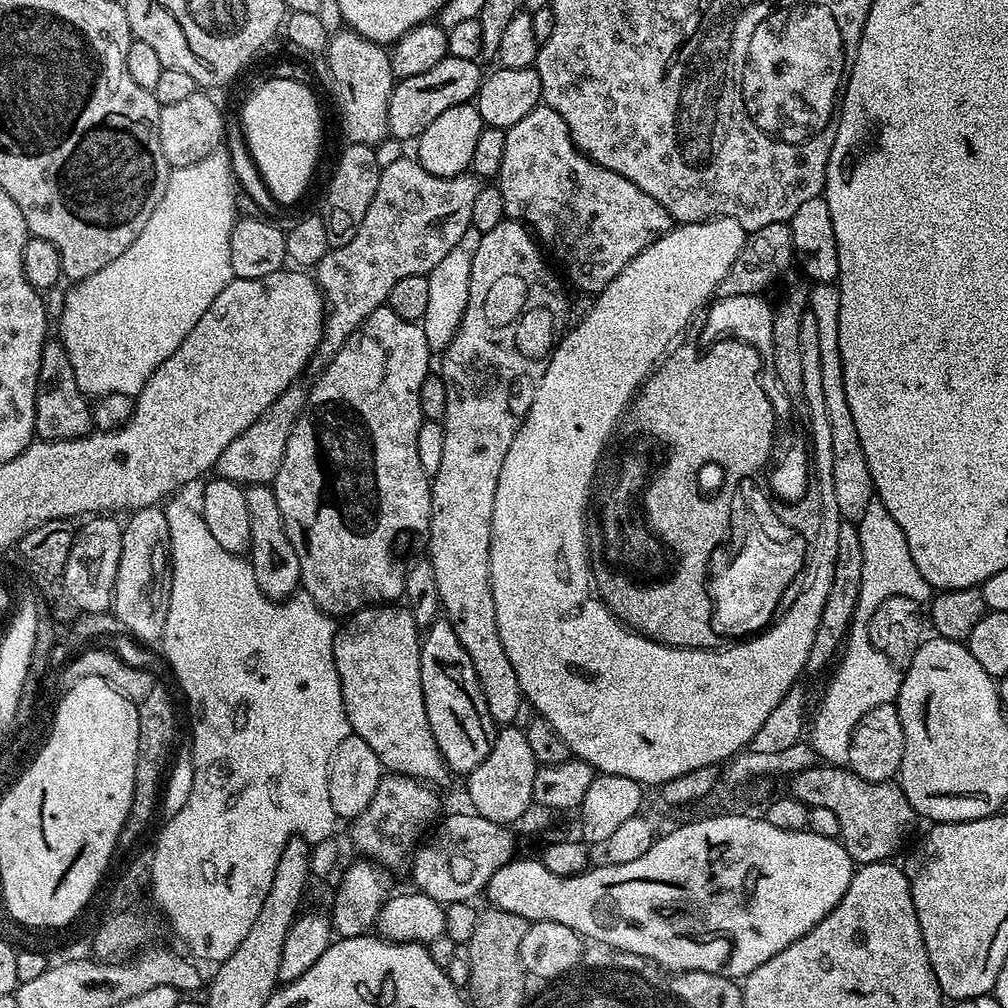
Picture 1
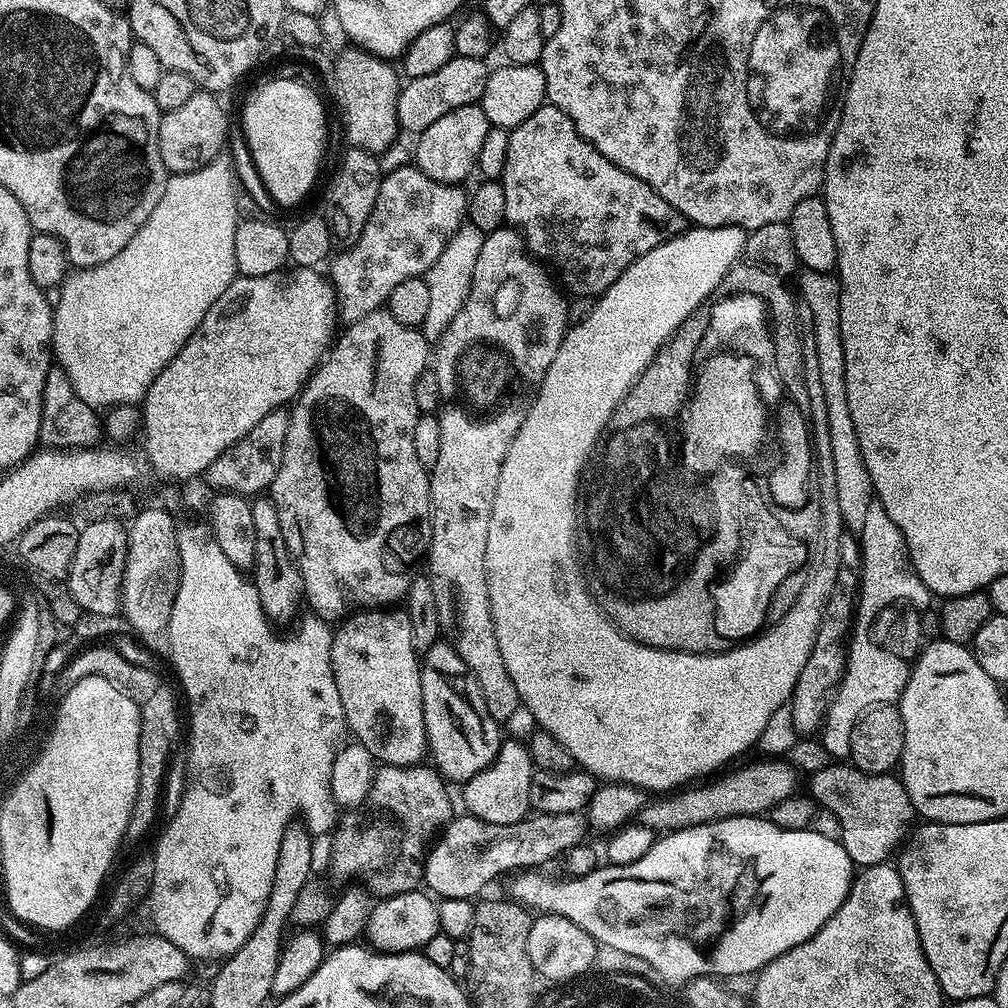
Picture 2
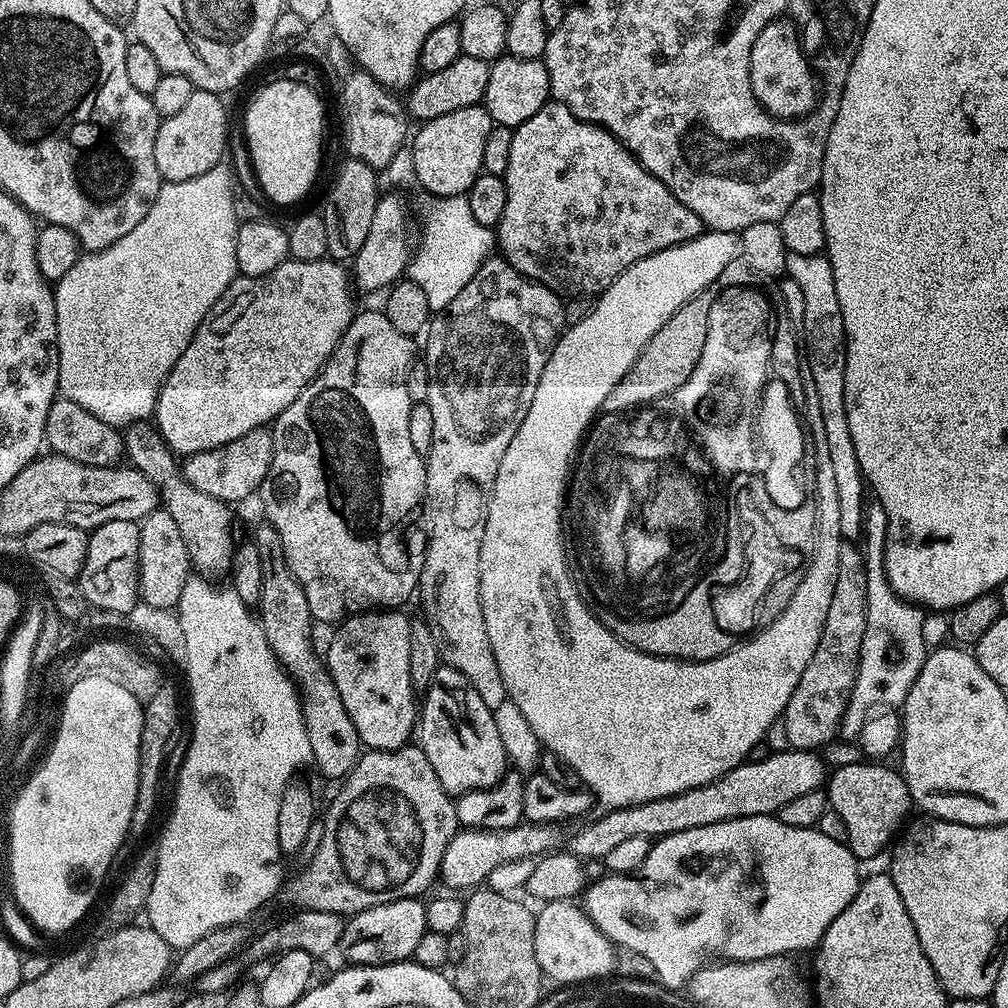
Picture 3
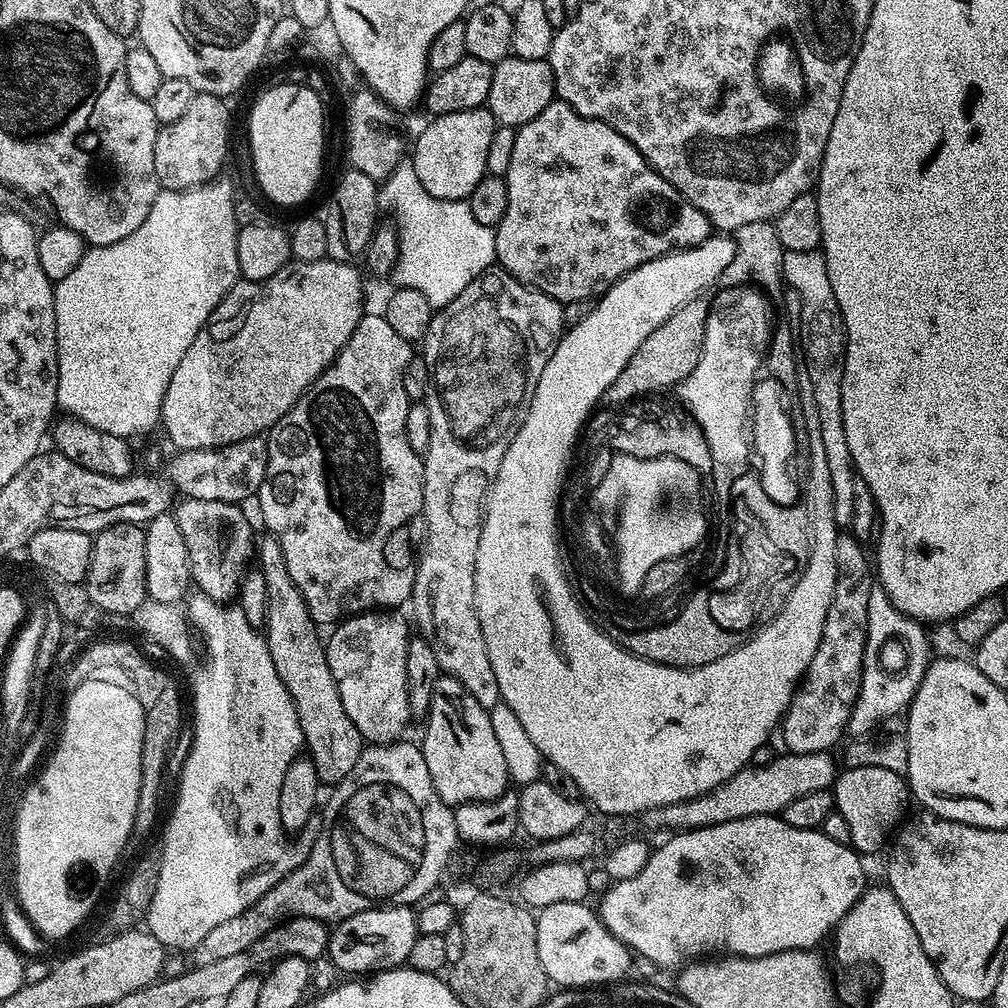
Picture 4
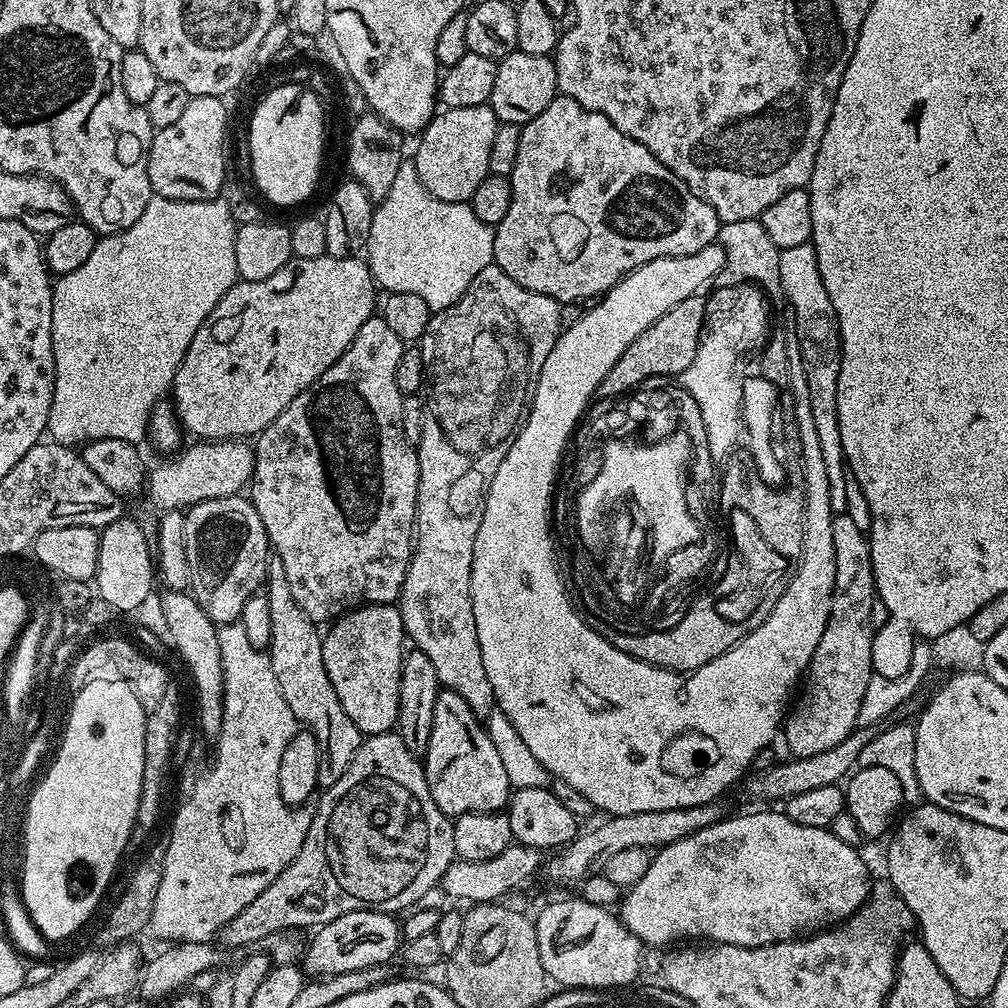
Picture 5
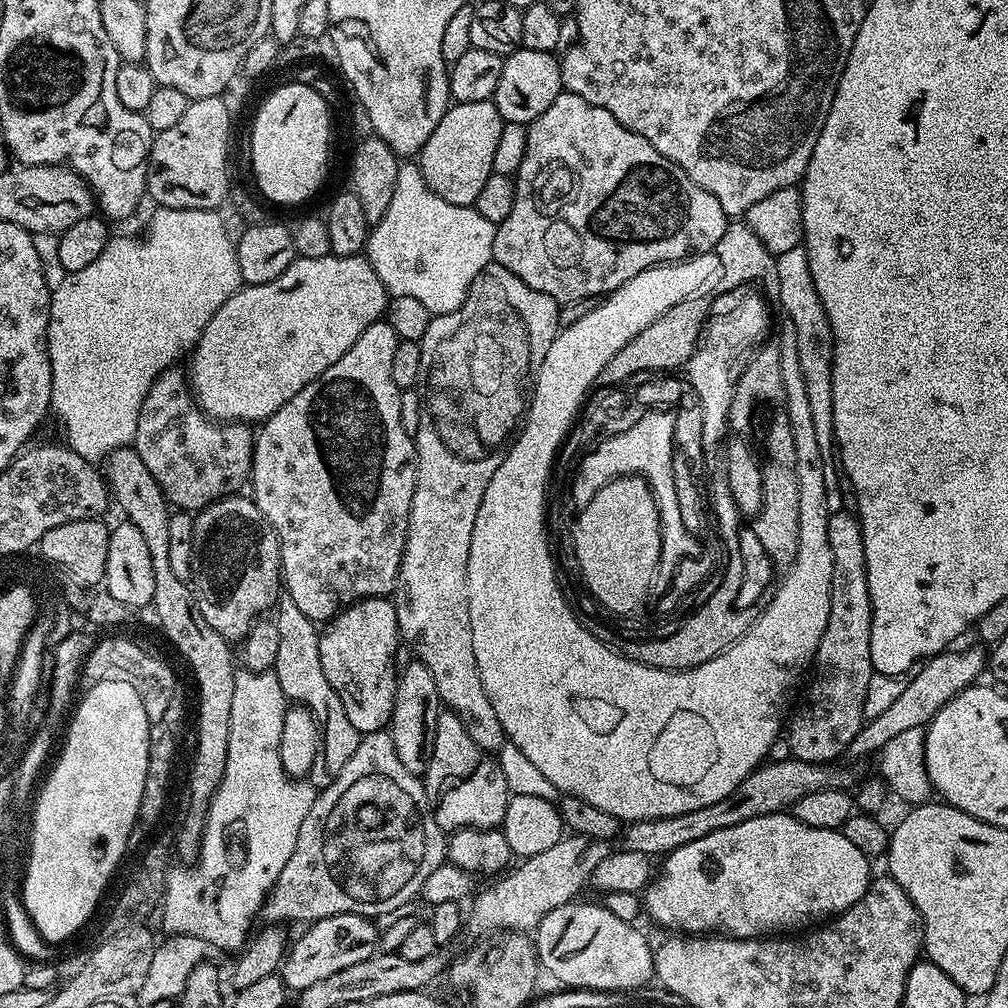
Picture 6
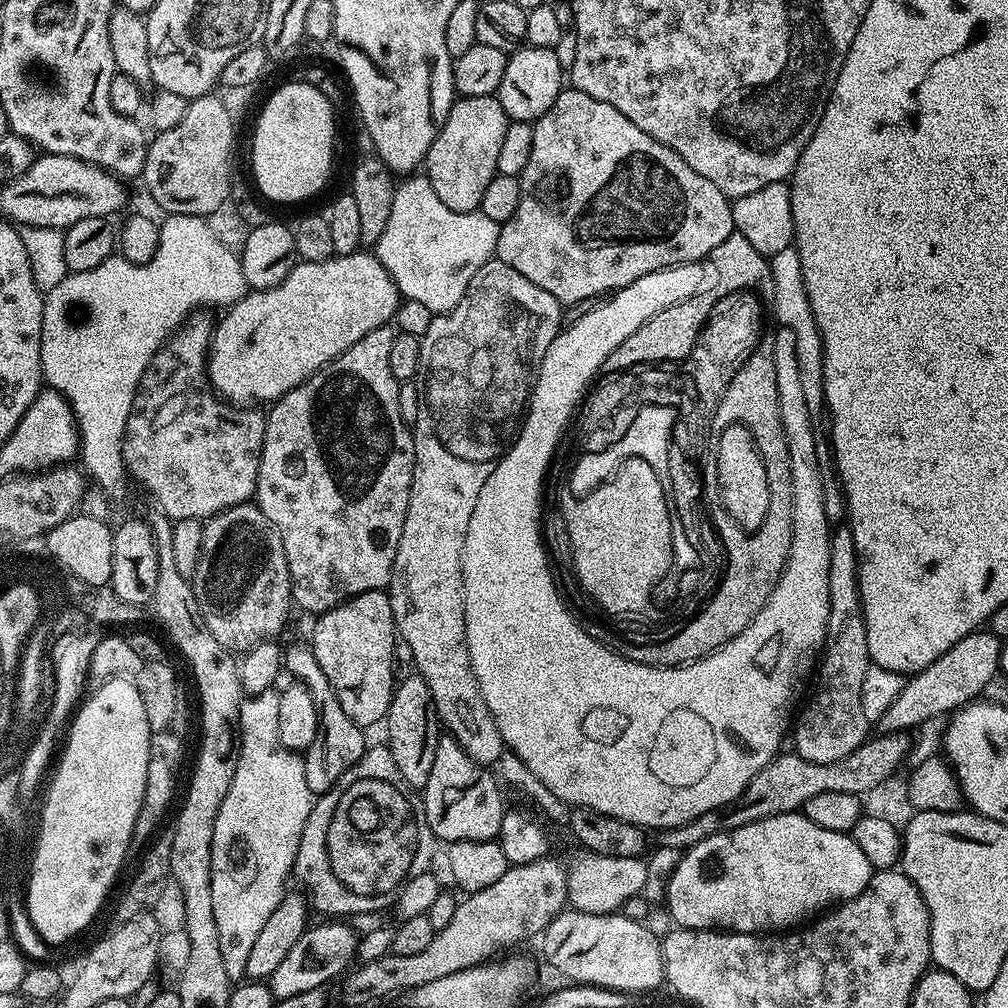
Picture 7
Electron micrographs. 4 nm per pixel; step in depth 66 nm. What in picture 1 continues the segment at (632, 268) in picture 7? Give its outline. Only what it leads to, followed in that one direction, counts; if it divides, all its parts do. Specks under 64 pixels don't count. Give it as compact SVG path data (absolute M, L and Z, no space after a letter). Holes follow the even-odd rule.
M543 102L530 110L526 118L506 129L506 151L502 154L498 187L504 199L505 217L519 220L531 231L543 251L560 263L559 271L569 285L572 283L574 287L591 294L603 292L631 260L638 258L638 254L645 252L655 240L674 227L672 215L654 202L646 190L638 190L630 178L622 178L614 174L614 170L606 170L585 156L572 140L562 114Z

